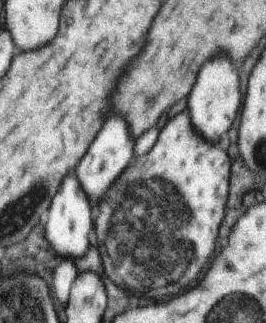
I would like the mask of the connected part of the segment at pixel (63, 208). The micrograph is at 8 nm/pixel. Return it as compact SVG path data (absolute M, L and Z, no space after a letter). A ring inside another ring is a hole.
M70 177L66 183L62 183L62 191L58 191L58 199L54 199L54 207L50 207L46 221L44 221L44 239L50 249L61 257L61 259L78 259L86 253L90 247L88 243L88 233L92 231L94 208L84 195L80 183Z

